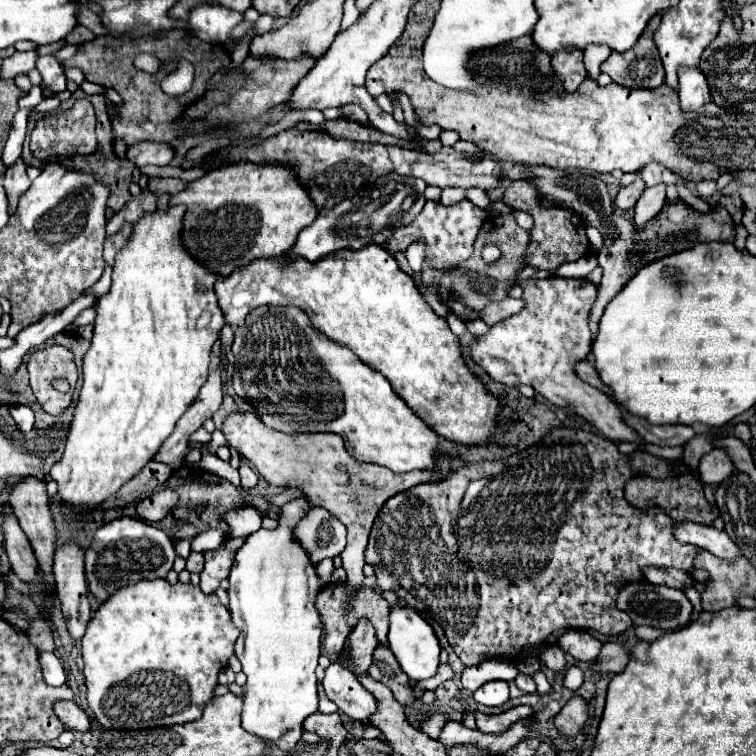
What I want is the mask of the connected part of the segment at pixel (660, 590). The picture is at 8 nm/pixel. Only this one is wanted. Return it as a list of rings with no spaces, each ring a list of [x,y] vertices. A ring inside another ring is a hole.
[[[631,581],[625,587],[621,587],[617,605],[621,607],[621,611],[625,611],[631,617],[633,625],[649,625],[657,629],[683,627],[693,615],[693,605],[683,591],[673,587],[663,587],[663,585],[651,585],[647,581]]]

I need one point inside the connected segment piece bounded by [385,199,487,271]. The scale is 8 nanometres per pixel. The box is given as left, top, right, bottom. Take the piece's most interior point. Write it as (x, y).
(448, 232)

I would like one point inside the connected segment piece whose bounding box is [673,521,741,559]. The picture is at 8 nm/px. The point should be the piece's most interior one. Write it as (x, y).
(716, 541)

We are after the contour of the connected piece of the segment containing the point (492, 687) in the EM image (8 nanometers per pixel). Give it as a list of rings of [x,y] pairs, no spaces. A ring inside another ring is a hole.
[[[491,681],[491,683],[485,683],[483,687],[479,687],[473,693],[473,697],[481,705],[489,705],[489,707],[503,705],[509,699],[509,683],[507,681]]]

